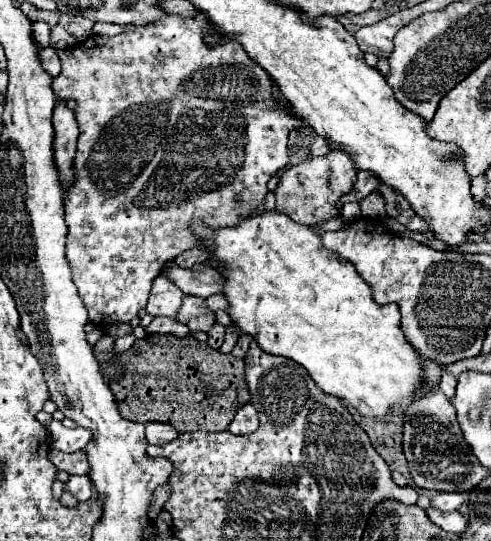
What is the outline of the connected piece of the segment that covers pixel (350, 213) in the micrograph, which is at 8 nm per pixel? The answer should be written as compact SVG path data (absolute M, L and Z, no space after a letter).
M357 202L345 203L341 208L341 216L343 216L347 221L353 221L360 218L361 209L359 204Z

